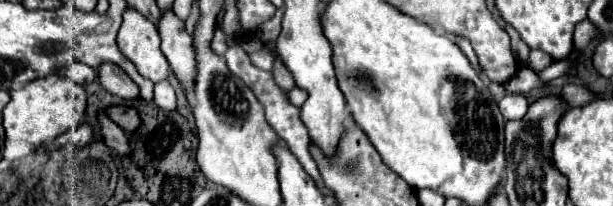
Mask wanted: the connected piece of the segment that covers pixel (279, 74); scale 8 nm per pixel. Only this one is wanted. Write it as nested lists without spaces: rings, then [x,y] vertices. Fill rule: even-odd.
[[[275,60],[271,72],[273,72],[273,78],[275,78],[275,82],[277,82],[277,86],[279,86],[281,90],[289,92],[289,90],[295,88],[295,80],[293,80],[291,72],[287,70],[287,66],[285,66],[281,60]]]

